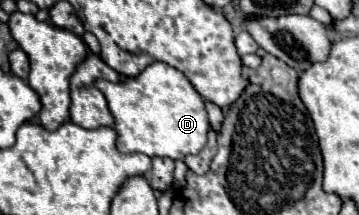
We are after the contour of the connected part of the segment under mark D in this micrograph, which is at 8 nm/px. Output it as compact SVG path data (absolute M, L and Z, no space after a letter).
M154 62L138 76L124 78L120 84L98 80L96 86L106 96L110 112L116 118L116 146L120 152L182 160L188 154L198 154L206 146L210 130L206 104L180 70L164 62Z

